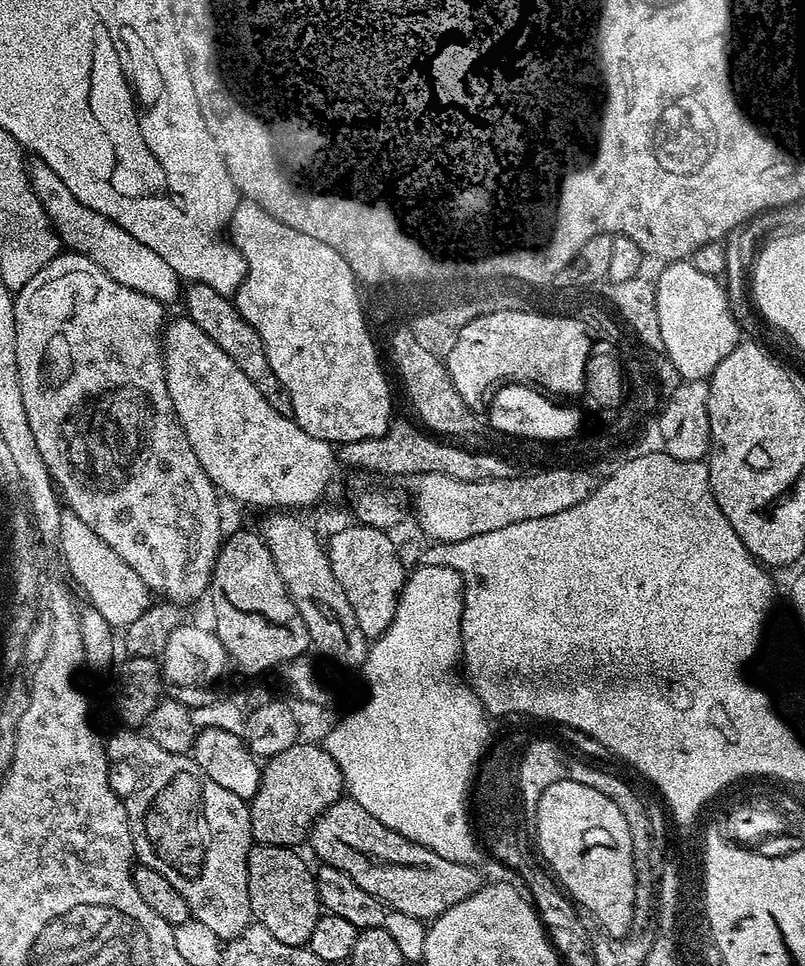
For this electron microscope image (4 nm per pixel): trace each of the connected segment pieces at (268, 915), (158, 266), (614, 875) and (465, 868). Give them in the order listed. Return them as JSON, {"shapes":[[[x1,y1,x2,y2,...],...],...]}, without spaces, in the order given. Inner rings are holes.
{"shapes":[[[256,844,250,850,248,855,248,889,250,890,250,906,252,907,252,915,254,917,255,923,263,925,264,928,270,930,272,937,276,938,280,942,284,942,286,945,298,945,303,947,307,945,310,938,310,934,313,933,314,926,322,914,322,909,320,907,320,899,317,898,317,886,316,879,311,867,308,868,305,862,297,855,298,852,295,849,284,848,284,847,274,847,269,844]],[[33,163,30,175,34,194,42,202,65,249,71,250,77,256,90,258,98,266,102,266,102,270,106,270,110,278,122,282,122,286,130,286,130,290,138,290,138,294,154,298,159,304,171,306,175,300,177,303,181,299,182,278,176,273,174,266,170,266,170,262,162,258,162,254,157,254,155,250,150,250,150,246,138,242,138,238,119,228,110,218,78,202,78,198,70,194,66,182,62,182,62,178,58,178,58,174,48,164]],[[554,782,554,786,546,786,534,809,534,844,543,863,560,887,597,920,601,929,612,928,614,937,627,936,634,928,632,864,628,864,630,838,624,812,606,794,598,794,594,786,582,786,582,782]],[[351,798,335,800,316,819,310,833,311,844,313,850,316,851,317,861,350,874,350,878,354,878,354,882,358,882,362,890,370,890,370,894,394,906,394,910,402,910,402,914,410,914,425,922,442,915,447,908,453,908,458,902,470,898,482,887,479,867,470,864,455,864,434,854,434,850,413,840,407,840,400,832,390,830,382,822,378,822,374,814,370,814,370,810,362,810,362,806,358,806,358,802]]]}

